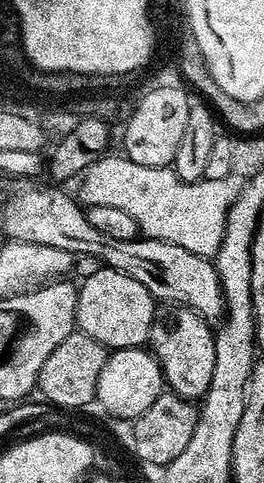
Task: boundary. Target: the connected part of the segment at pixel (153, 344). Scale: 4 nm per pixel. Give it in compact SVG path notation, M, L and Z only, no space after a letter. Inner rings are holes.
M172 305L164 310L168 311L161 310L152 320L147 346L160 362L167 390L183 399L199 401L204 398L214 373L213 328L209 320L189 307Z

